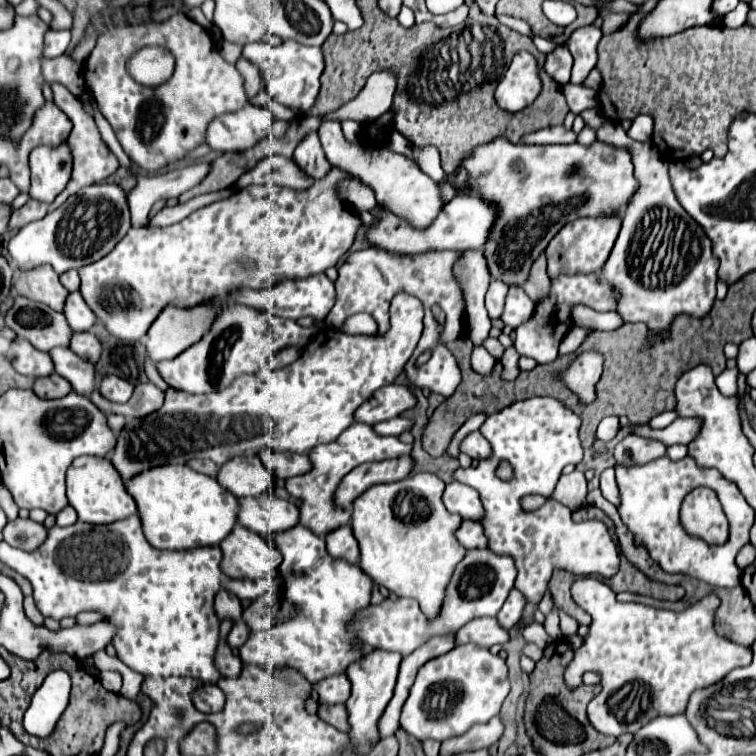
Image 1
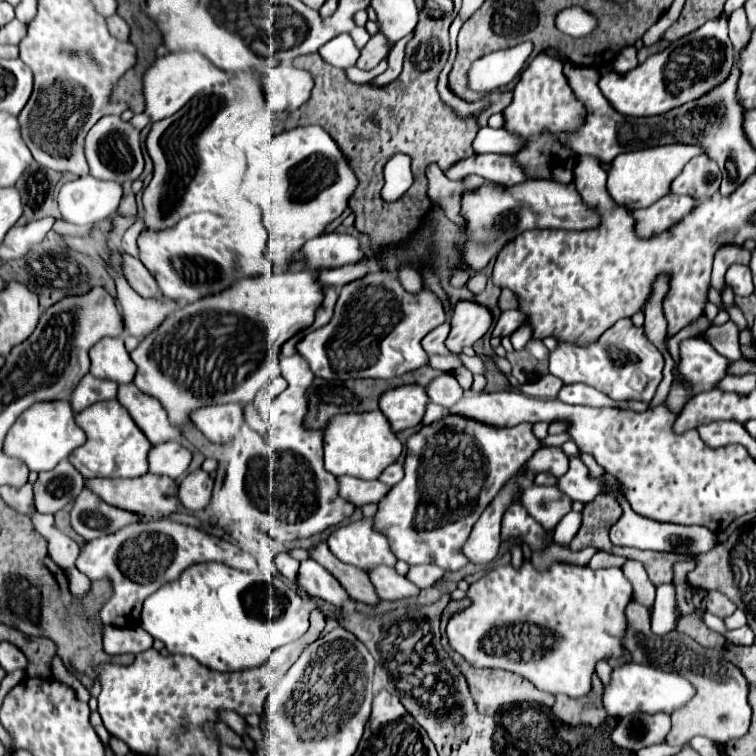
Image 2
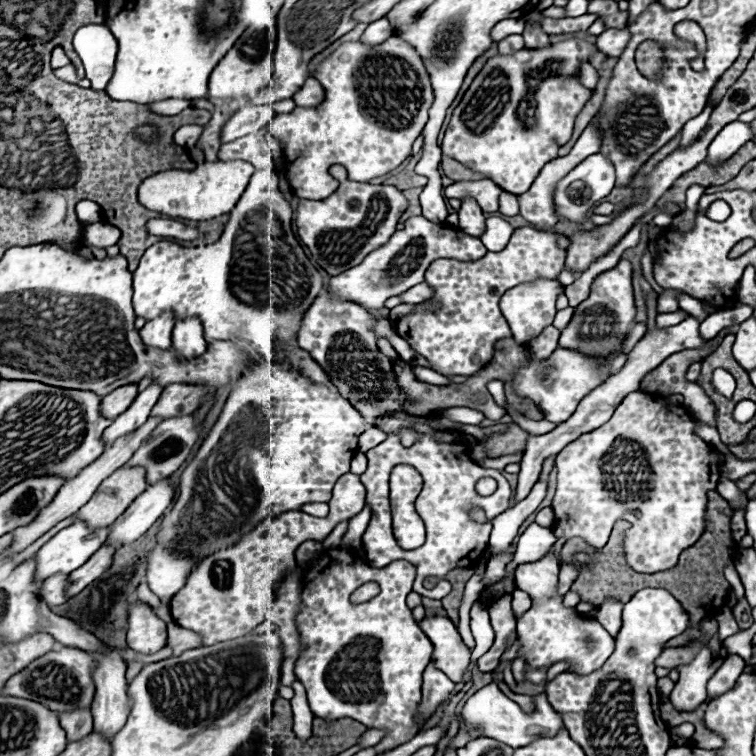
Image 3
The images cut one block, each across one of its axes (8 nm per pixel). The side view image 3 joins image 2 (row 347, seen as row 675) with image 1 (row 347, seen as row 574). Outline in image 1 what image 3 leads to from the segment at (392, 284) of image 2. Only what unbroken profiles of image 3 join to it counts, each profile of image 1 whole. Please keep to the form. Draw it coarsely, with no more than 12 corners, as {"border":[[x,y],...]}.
{"border":[[398,294],[390,330],[322,328],[280,370],[212,394],[168,388],[110,462],[222,464],[308,454],[404,370],[422,334]]}

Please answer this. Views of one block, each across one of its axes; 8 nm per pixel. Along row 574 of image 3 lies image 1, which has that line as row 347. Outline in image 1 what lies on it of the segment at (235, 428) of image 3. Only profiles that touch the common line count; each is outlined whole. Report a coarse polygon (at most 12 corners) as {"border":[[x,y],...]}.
{"border":[[168,306],[148,330],[152,362],[176,358],[216,312]]}

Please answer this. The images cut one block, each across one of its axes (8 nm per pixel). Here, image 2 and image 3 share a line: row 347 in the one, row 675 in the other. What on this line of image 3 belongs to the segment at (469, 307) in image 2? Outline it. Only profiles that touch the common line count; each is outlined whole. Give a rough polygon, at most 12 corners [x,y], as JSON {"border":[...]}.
{"border":[[450,618],[420,628],[434,644],[436,666],[456,684],[470,670],[470,648]]}

